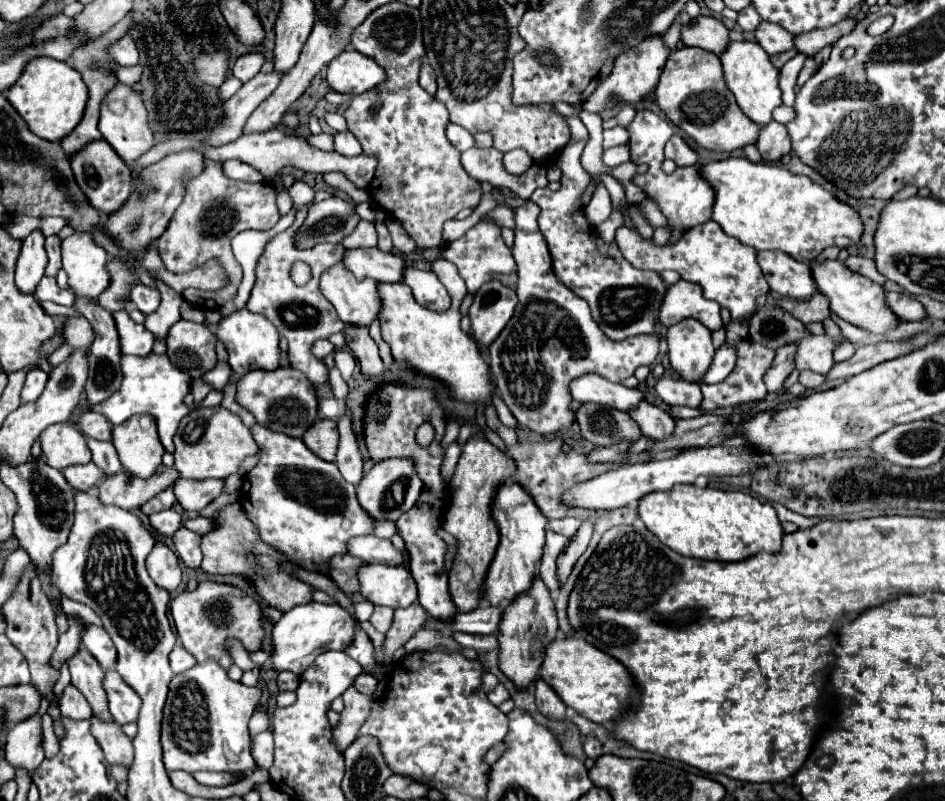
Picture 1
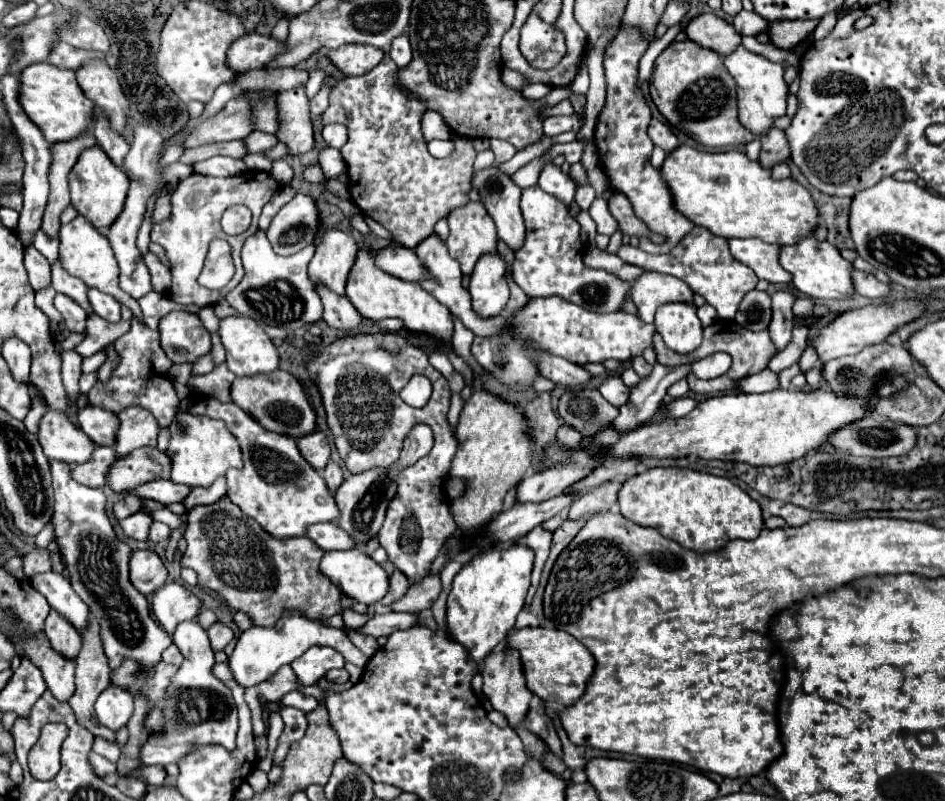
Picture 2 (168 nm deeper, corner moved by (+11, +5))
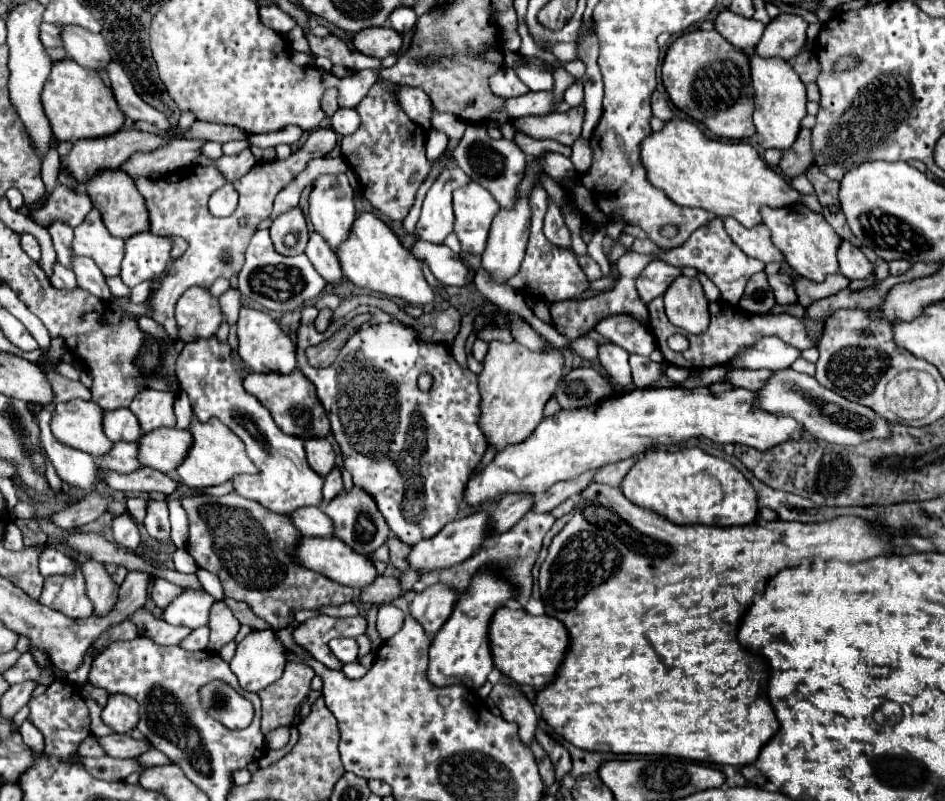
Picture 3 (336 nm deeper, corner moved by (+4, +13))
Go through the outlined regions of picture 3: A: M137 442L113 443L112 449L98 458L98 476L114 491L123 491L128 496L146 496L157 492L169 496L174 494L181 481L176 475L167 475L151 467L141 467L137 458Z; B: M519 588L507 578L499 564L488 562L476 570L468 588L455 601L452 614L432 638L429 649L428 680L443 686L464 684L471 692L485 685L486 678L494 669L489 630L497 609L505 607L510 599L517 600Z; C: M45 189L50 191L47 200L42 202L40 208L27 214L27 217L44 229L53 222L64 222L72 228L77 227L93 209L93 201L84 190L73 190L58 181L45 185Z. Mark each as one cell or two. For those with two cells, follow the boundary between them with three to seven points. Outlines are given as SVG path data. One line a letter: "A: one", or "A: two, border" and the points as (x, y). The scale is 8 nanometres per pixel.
A: two, border (140, 467), (126, 473), (99, 470)
B: one
C: one

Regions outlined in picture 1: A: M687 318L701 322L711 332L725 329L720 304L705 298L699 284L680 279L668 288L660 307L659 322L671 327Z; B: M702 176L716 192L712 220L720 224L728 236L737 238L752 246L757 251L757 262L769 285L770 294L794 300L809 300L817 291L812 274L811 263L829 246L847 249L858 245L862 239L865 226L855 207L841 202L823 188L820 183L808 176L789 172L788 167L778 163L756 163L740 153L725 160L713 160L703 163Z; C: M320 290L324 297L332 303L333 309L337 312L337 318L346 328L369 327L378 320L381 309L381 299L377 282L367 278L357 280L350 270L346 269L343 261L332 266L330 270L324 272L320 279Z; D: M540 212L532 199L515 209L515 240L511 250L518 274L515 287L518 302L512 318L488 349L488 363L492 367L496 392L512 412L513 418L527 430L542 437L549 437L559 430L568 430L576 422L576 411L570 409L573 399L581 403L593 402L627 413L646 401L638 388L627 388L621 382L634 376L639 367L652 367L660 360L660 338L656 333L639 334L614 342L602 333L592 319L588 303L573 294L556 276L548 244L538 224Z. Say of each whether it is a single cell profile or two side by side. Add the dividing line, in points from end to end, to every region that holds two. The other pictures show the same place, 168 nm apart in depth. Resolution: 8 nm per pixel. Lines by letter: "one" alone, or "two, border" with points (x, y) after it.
A: one
B: two, border (757, 251), (766, 249), (780, 250), (799, 261), (809, 264)
C: one
D: two, border (620, 383), (609, 381), (597, 373), (584, 373), (569, 383), (569, 392), (573, 398)

